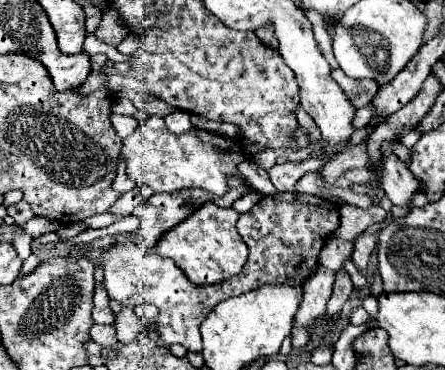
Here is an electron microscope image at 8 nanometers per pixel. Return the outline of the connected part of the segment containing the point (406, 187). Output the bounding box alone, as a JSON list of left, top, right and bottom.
[381,143,417,207]

